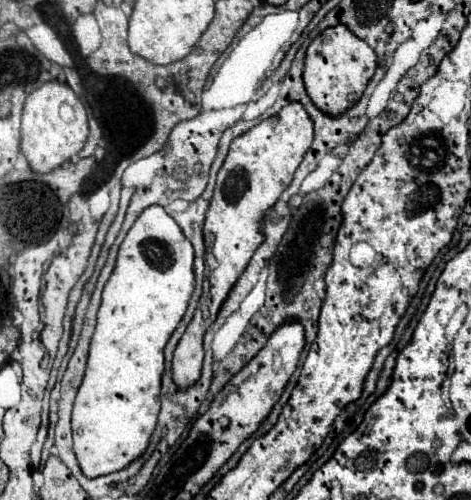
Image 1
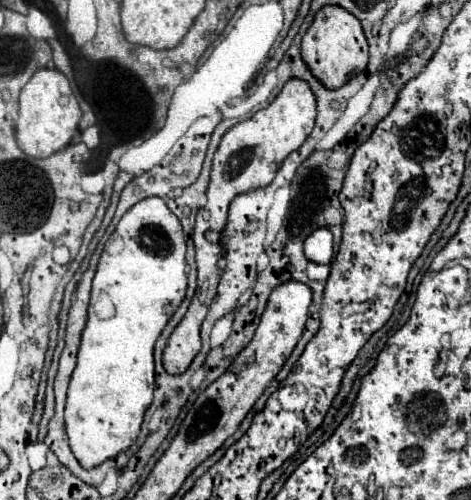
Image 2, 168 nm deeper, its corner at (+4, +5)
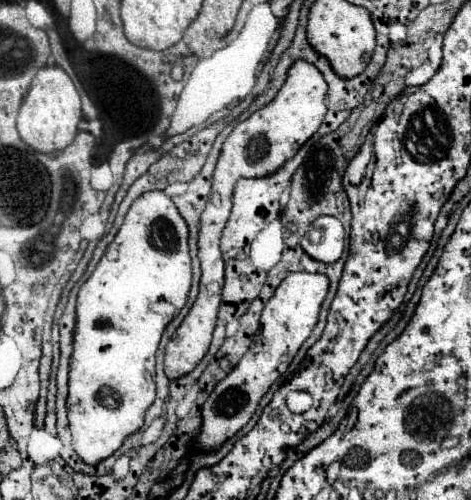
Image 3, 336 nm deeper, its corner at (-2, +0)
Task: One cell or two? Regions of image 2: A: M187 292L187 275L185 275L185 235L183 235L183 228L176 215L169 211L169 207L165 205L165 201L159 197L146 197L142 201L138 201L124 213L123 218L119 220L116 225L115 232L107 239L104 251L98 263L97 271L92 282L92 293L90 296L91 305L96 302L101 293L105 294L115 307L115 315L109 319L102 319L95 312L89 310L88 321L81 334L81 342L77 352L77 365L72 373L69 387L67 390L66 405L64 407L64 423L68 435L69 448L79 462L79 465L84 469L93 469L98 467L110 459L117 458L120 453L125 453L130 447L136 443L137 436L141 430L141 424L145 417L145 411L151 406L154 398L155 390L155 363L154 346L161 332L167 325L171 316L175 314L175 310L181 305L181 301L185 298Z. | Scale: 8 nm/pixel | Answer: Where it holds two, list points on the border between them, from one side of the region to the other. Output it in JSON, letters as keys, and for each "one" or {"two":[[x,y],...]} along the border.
{"A":"one"}

